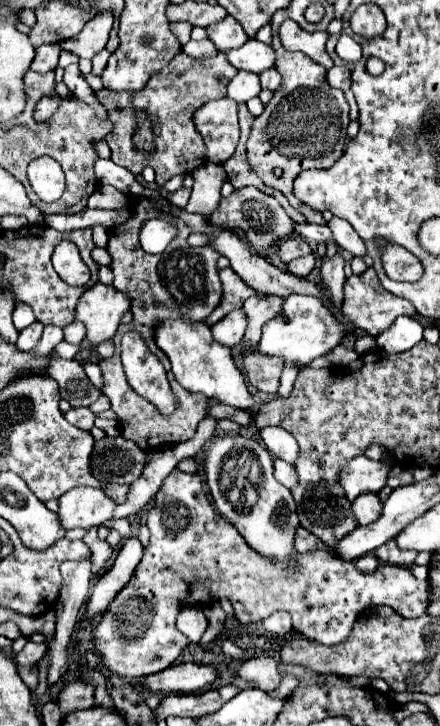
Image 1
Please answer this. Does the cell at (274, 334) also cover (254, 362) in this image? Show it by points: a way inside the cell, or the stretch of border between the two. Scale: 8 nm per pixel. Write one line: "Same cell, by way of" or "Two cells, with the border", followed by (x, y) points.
Two cells, with the border (256, 349), (262, 355), (280, 356), (282, 359), (285, 359), (285, 367), (282, 369), (282, 378), (277, 394)

